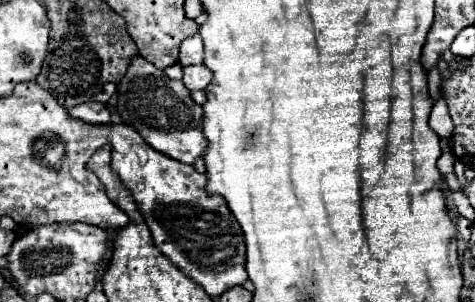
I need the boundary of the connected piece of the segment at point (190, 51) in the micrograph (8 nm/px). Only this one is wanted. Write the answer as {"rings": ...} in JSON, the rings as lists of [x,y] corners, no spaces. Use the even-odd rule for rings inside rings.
{"rings":[[[198,33],[182,41],[180,59],[178,59],[178,63],[182,67],[198,65],[198,63],[202,63],[202,57],[204,57],[204,43],[202,43],[202,37]]]}

